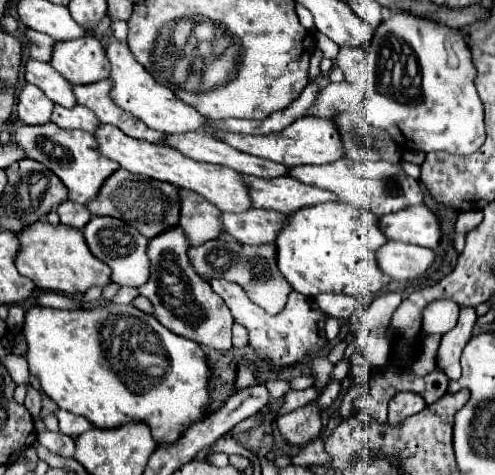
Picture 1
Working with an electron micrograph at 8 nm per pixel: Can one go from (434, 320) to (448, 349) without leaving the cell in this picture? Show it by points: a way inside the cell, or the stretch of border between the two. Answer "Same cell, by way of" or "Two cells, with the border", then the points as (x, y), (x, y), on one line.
Two cells, with the border (443, 335), (450, 333), (451, 329), (454, 329), (457, 326), (458, 318), (460, 315), (460, 308)

